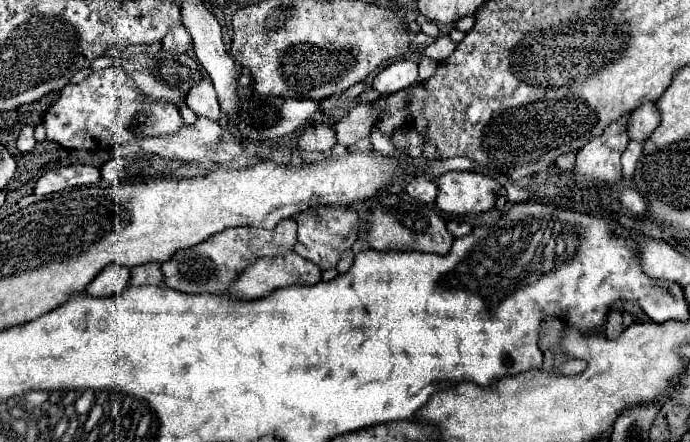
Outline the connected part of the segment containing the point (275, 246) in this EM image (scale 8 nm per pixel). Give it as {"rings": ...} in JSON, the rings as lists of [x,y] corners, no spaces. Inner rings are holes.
{"rings":[[[283,219],[275,229],[253,229],[253,227],[235,227],[235,229],[225,229],[225,231],[221,231],[221,233],[217,233],[217,235],[213,235],[213,237],[209,237],[207,241],[203,241],[203,243],[199,243],[199,245],[195,245],[195,247],[187,247],[187,249],[181,249],[181,251],[177,251],[169,261],[165,261],[165,263],[161,263],[161,271],[163,271],[163,277],[165,277],[165,285],[167,287],[171,287],[171,289],[177,289],[177,291],[183,291],[183,293],[203,293],[203,291],[207,291],[207,293],[223,293],[243,271],[245,271],[245,267],[249,267],[251,263],[255,263],[257,259],[261,259],[261,257],[257,257],[257,255],[265,255],[265,257],[275,257],[275,255],[285,255],[285,253],[289,253],[289,251],[293,251],[293,245],[297,243],[297,223],[293,221],[293,219]]]}

